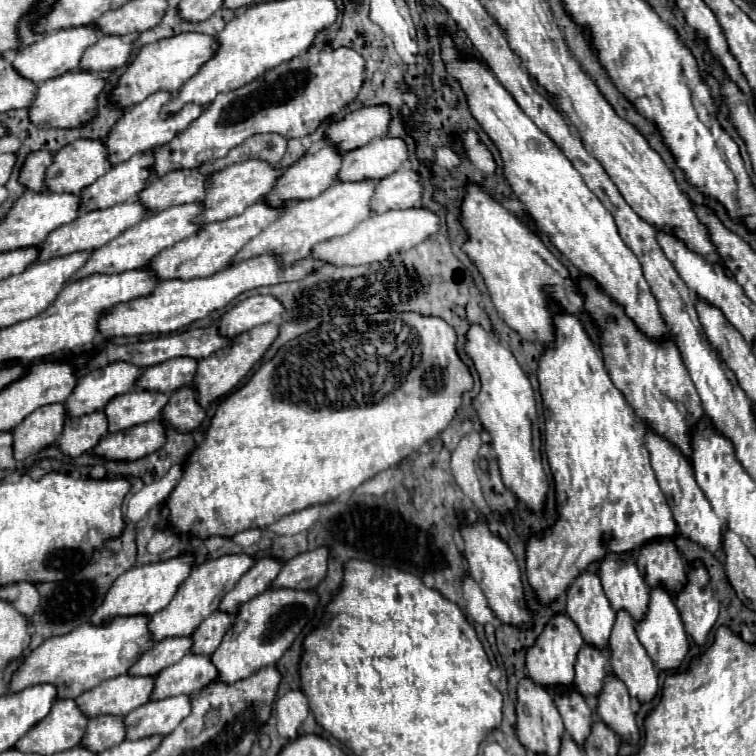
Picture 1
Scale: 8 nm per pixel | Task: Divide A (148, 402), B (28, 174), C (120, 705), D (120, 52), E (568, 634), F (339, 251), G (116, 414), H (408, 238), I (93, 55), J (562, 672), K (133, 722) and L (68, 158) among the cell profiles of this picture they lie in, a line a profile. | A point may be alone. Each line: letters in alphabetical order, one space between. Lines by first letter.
A G
B
C
D I
E J
F H
K
L

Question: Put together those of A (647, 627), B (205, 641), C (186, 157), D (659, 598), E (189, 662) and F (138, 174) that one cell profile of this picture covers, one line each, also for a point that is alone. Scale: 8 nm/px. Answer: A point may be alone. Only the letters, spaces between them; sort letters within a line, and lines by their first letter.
A D
B
C
E
F

